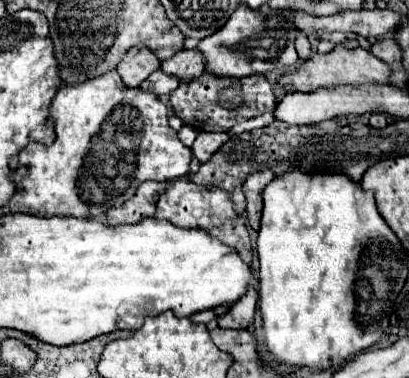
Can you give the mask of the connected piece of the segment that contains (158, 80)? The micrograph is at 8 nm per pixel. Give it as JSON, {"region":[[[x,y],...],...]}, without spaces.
{"region":[[[156,70],[156,72],[152,72],[140,84],[140,88],[146,90],[146,92],[154,92],[158,96],[168,96],[174,88],[178,88],[178,84],[180,84],[180,78],[178,76],[170,76],[166,72],[162,72],[162,70]]]}

